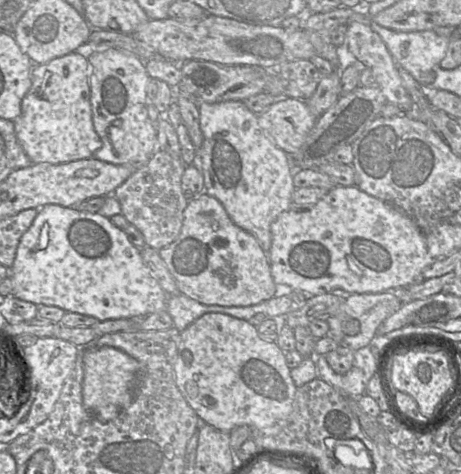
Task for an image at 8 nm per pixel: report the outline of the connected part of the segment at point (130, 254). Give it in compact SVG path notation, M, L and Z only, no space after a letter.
M47 204L38 210L30 228L22 235L14 263L9 269L12 296L37 306L55 306L65 312L91 316L100 322L114 319L139 320L166 310L168 294L145 266L140 249L109 218L74 207Z

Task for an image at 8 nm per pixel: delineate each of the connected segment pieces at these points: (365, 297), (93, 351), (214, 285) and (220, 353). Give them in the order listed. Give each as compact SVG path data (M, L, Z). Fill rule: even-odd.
M336 290L332 291L332 293L343 297L345 300L338 307L336 312L330 314L328 319L326 319L329 324L327 336L337 341L340 346L346 346L353 351L368 346L383 321L398 311L403 305L401 300L393 294L394 292L350 293L345 290ZM347 319L355 319L359 321L360 330L356 335L346 335L342 331L342 322Z
M85 348L83 353L84 378L82 397L85 409L102 422L115 419L134 398L139 380L139 364L128 354L112 348Z
M201 193L188 201L183 212L180 234L173 243L158 252L173 276L179 293L204 305L251 306L281 292L271 275L267 253L262 250L256 237L237 226L230 219L223 205L215 197L206 193Z
M207 313L180 332L176 385L197 416L223 432L240 425L259 431L286 418L297 391L290 371L285 352L276 342L262 339L246 320Z

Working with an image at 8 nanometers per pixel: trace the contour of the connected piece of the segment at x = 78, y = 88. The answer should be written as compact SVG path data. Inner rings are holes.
M75 51L44 64L35 64L31 87L21 102L21 114L13 122L16 137L33 164L61 164L92 157L102 147L102 141L92 121L88 60Z

